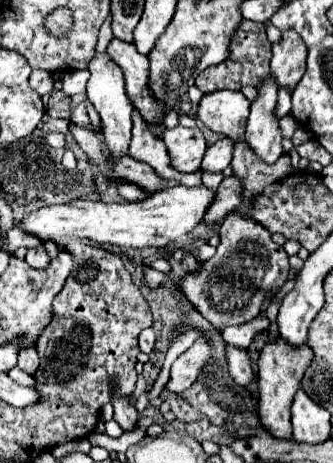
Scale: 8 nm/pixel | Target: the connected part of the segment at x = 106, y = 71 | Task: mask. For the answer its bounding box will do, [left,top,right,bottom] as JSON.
[87,53,133,159]

